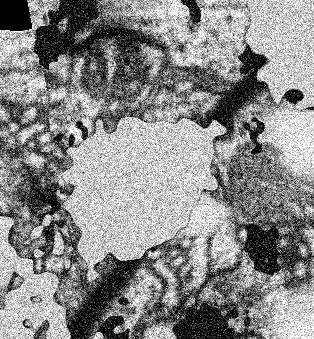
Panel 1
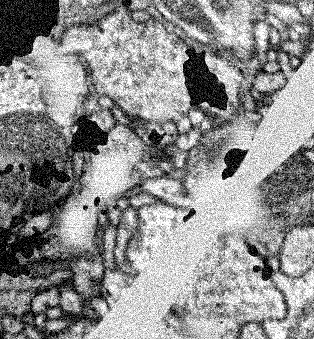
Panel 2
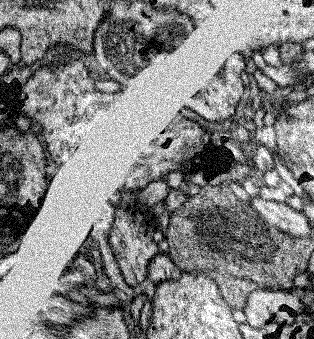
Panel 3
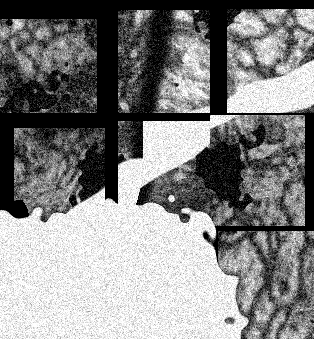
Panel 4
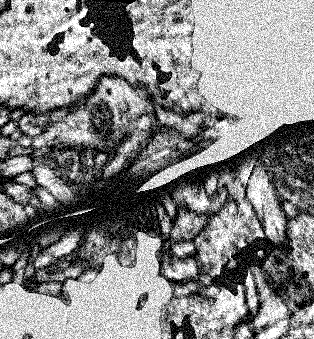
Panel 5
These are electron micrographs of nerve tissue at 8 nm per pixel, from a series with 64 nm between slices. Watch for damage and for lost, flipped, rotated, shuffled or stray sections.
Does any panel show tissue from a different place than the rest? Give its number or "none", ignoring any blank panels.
none

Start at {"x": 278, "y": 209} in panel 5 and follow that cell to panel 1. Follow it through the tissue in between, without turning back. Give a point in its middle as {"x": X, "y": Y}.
{"x": 225, "y": 251}

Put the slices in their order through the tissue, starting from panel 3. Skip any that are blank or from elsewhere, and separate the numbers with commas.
3, 2, 1, 4, 5

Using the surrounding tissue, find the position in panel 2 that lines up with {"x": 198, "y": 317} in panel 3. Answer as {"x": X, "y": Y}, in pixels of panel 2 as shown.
{"x": 227, "y": 282}

